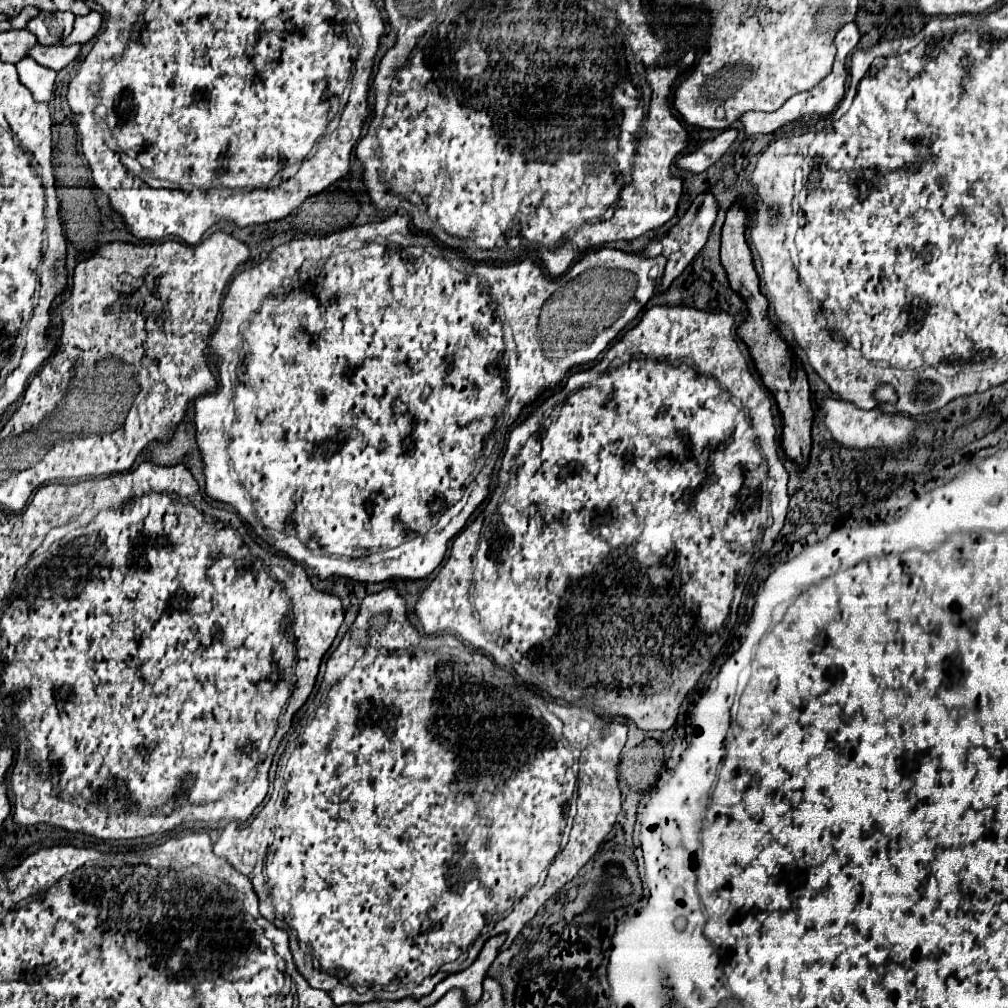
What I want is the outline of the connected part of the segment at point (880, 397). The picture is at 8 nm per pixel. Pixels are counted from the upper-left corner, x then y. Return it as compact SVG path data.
M884 383L884 385L876 387L874 399L878 401L878 405L886 405L886 403L896 403L896 401L898 401L898 395L896 395L896 391L894 391L892 385Z

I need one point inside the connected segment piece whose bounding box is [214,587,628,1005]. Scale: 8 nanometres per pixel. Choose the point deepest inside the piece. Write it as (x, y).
(385, 847)

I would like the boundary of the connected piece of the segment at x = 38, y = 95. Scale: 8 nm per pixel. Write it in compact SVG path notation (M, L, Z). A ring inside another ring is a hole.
M30 57L16 63L16 69L18 69L20 83L30 89L30 93L36 101L50 101L52 99L52 89L54 89L54 79L56 79L54 69L48 69L44 65L40 67L40 63L36 63Z

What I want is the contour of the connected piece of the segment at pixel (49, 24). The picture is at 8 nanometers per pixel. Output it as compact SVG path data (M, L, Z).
M42 11L28 23L28 29L38 37L40 45L58 45L64 39L64 27L54 13Z

